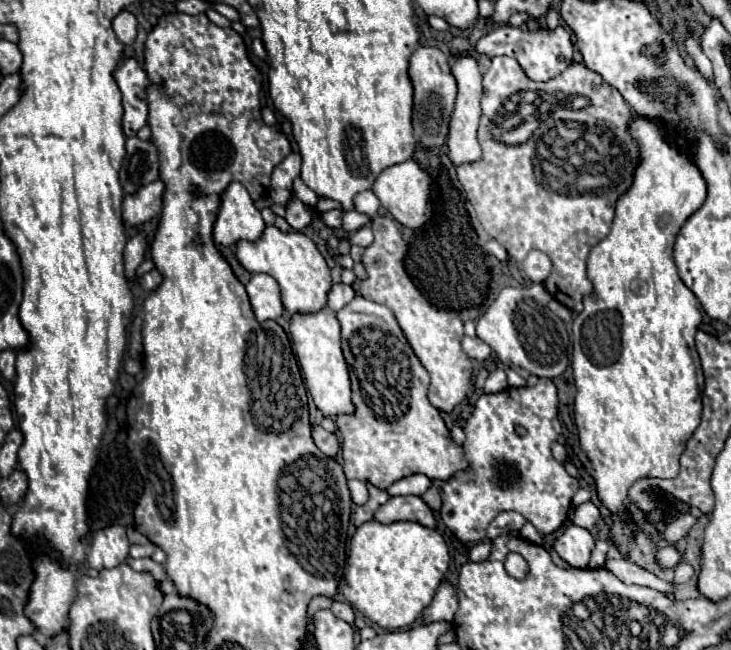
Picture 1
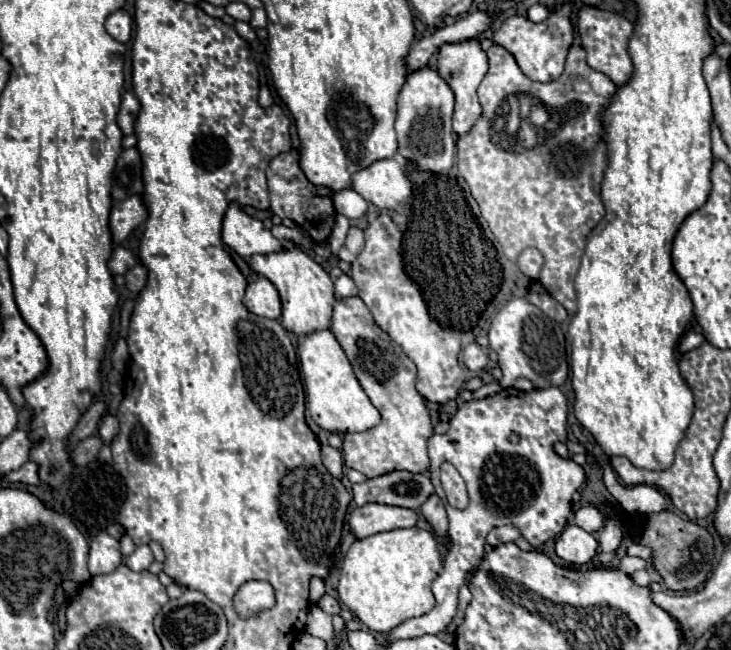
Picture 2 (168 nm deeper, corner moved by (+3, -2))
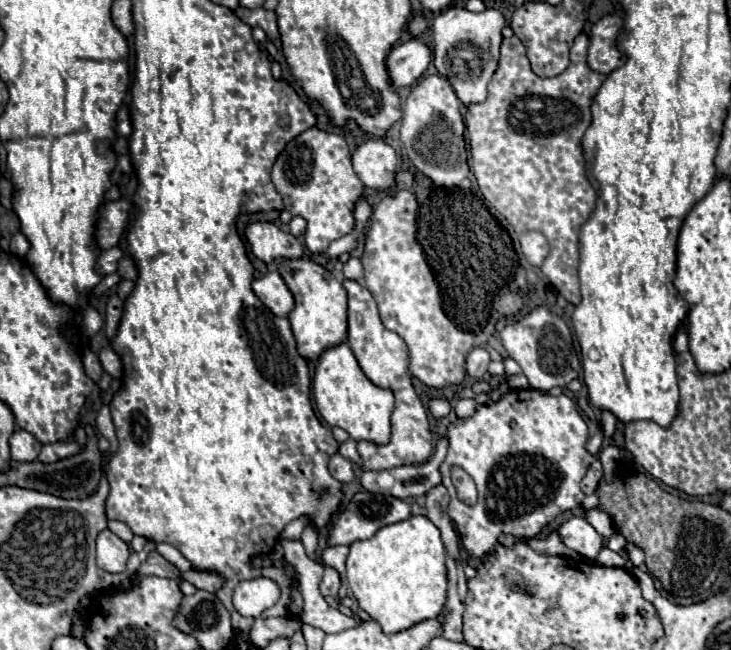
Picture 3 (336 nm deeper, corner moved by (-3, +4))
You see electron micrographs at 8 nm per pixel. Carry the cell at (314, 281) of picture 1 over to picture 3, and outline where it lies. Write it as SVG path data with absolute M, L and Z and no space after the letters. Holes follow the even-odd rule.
M277 259L277 265L297 303L289 313L291 329L297 339L297 351L303 359L317 361L323 351L347 341L347 291L331 271L309 259Z

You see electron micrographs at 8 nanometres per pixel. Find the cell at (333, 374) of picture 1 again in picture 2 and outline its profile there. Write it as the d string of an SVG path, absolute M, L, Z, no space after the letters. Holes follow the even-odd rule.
M329 329L305 335L299 341L297 354L306 393L306 407L309 407L309 413L319 427L333 433L355 433L371 429L379 423L377 409L371 405L369 397L357 383L345 351Z

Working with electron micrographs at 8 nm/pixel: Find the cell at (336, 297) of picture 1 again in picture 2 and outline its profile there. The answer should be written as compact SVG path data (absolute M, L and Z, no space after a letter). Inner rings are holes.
M341 275L335 281L335 297L337 299L347 299L347 297L355 297L357 295L357 287L353 283L353 279L349 275Z

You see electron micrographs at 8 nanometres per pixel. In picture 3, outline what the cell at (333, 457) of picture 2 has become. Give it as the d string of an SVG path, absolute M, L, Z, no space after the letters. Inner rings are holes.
M339 453L331 457L331 461L329 461L329 471L331 471L331 475L333 475L337 481L341 481L341 483L351 483L351 481L355 479L353 465L351 465L345 457L341 457Z

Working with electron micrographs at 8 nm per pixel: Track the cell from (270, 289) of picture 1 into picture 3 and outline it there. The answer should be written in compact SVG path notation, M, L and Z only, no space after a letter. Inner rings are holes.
M271 269L265 277L255 279L253 291L279 317L287 317L295 307L295 299L277 269Z

